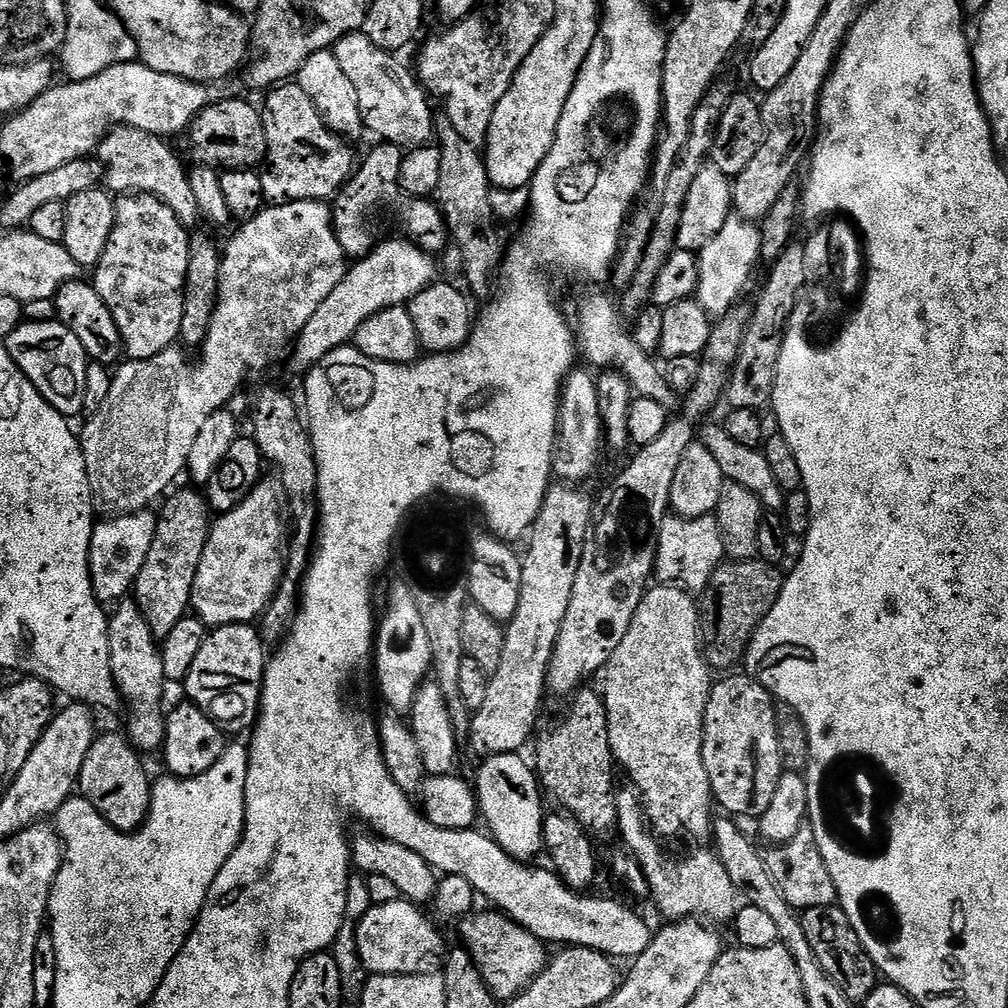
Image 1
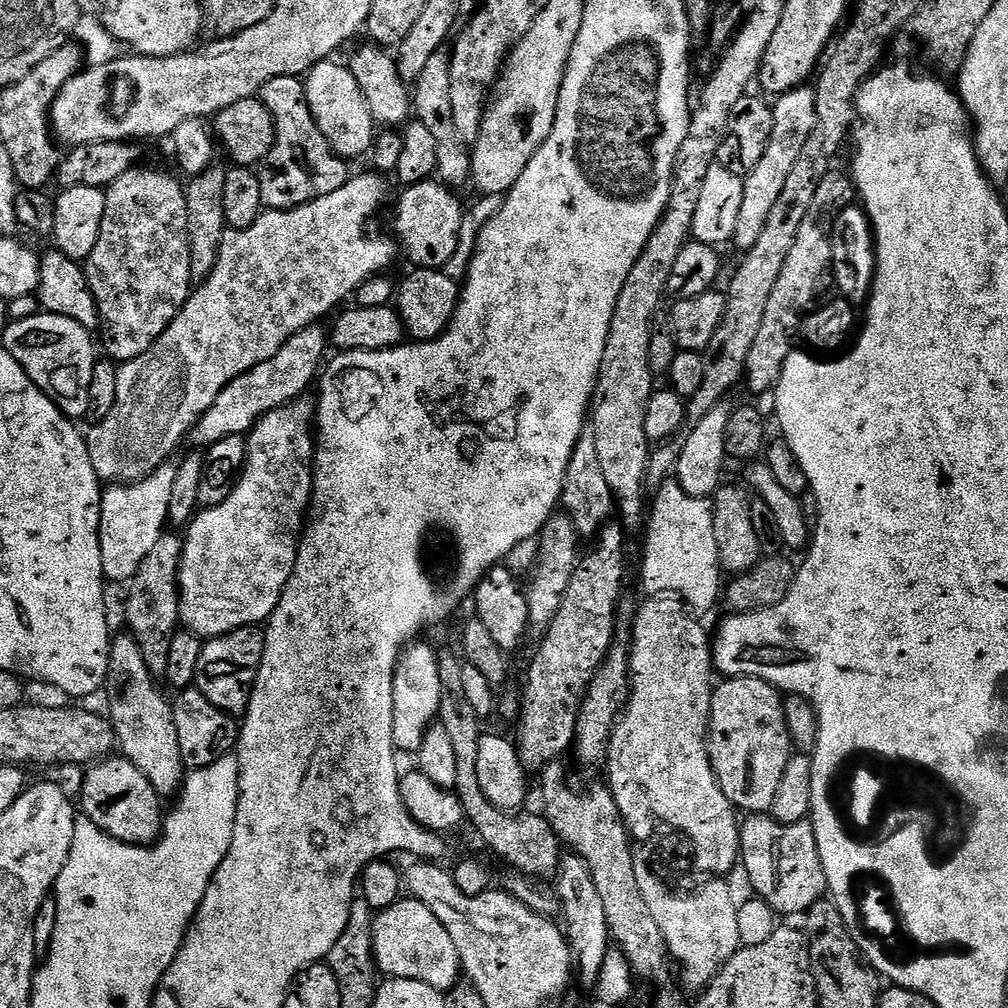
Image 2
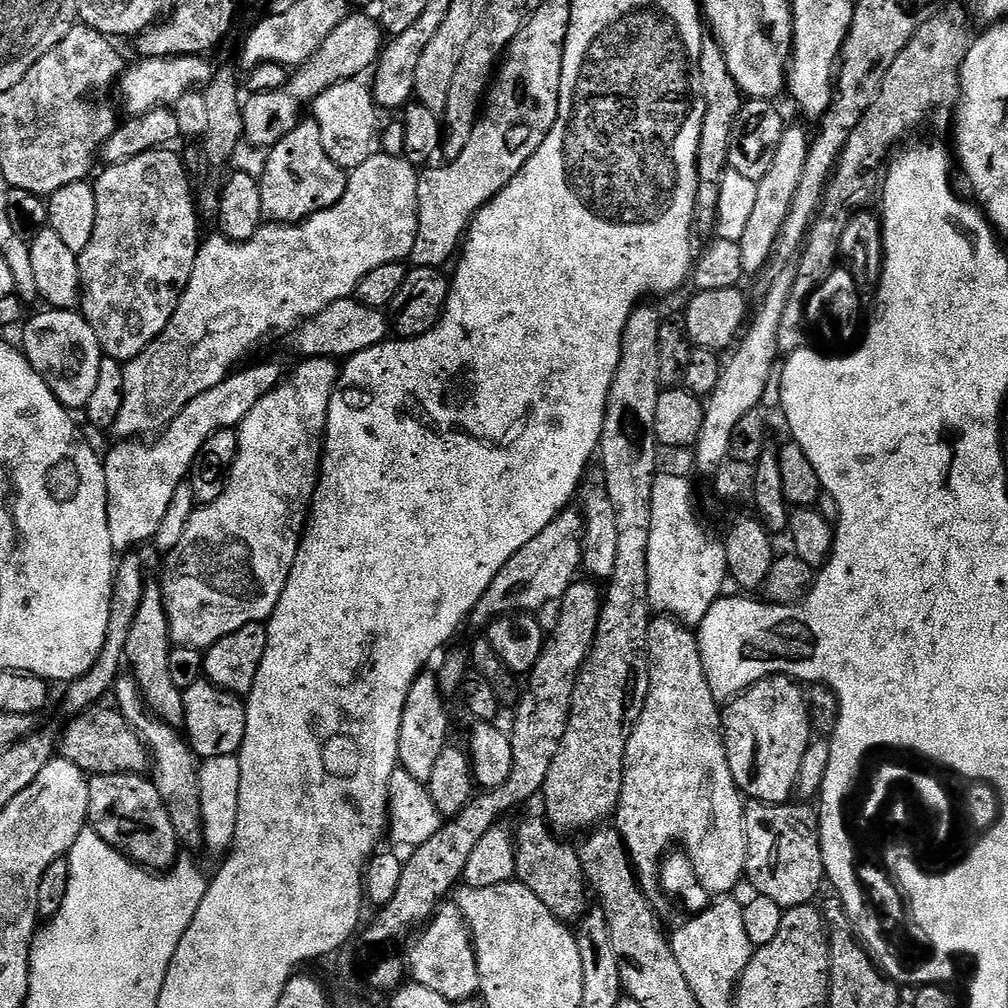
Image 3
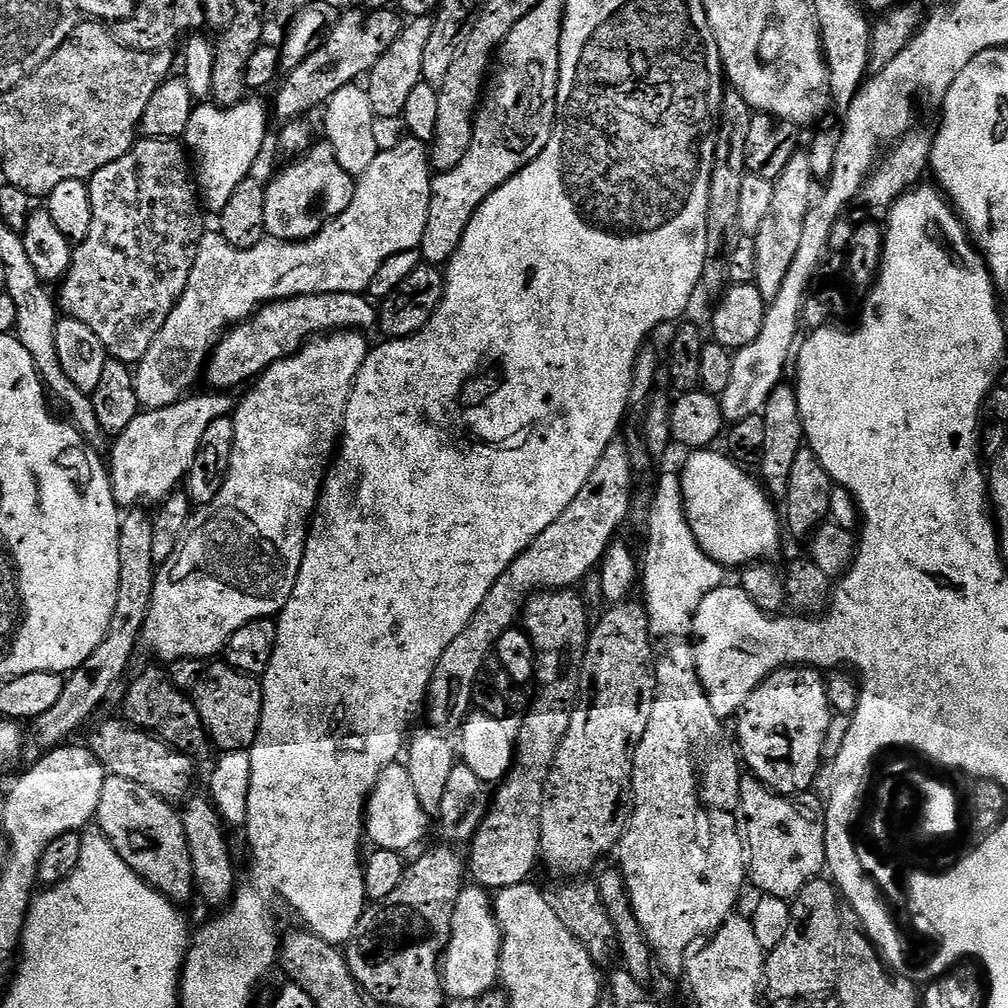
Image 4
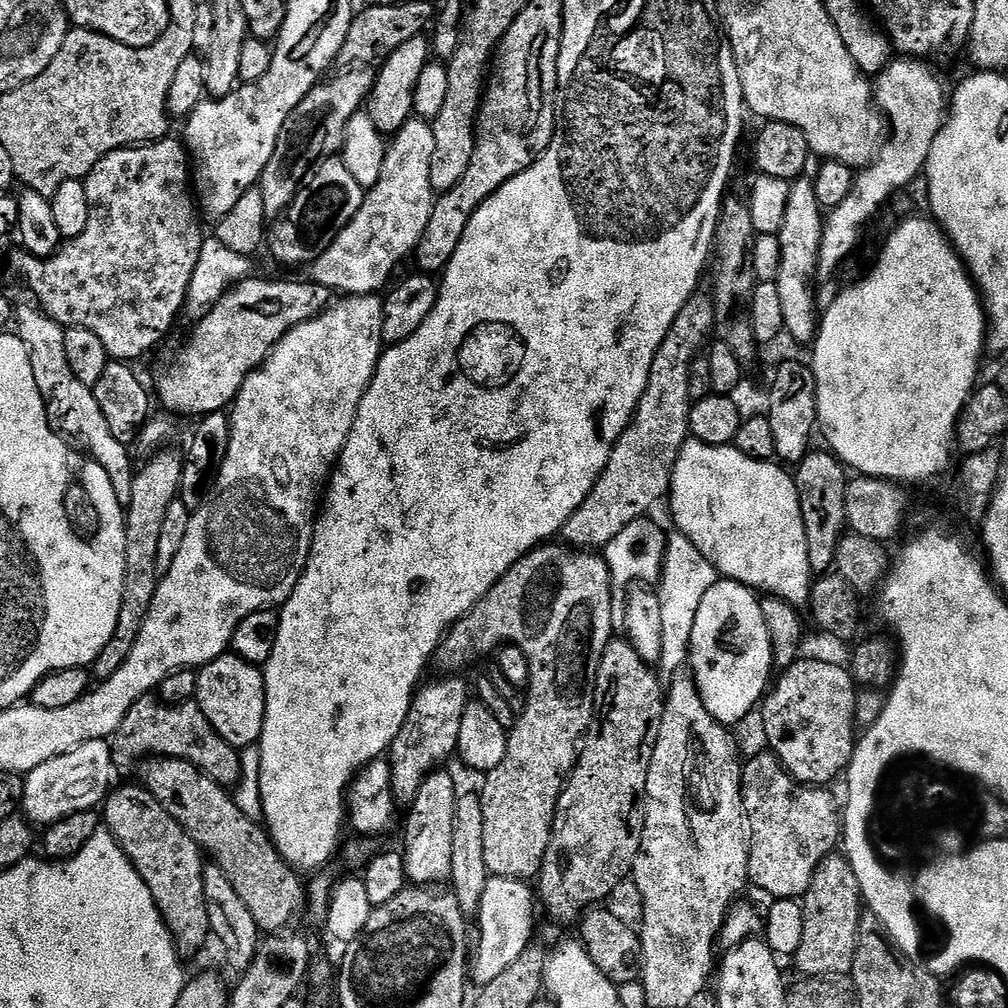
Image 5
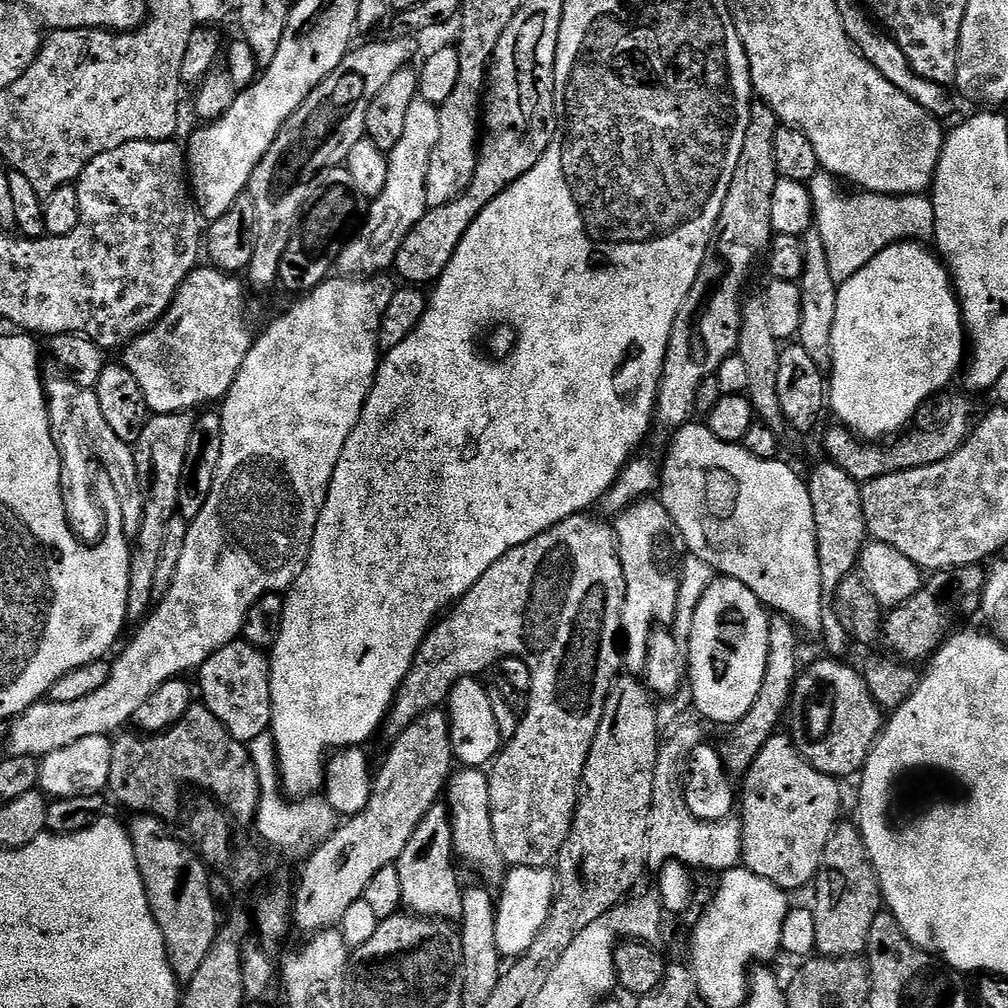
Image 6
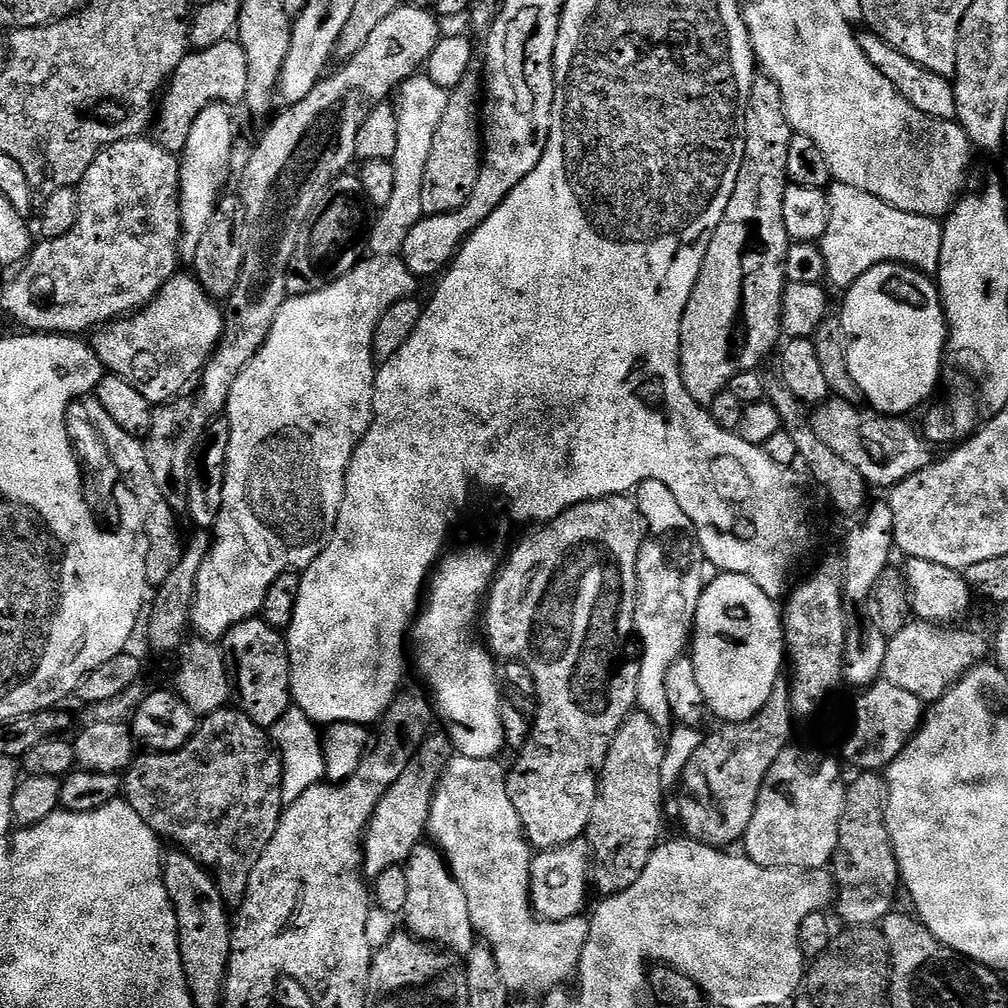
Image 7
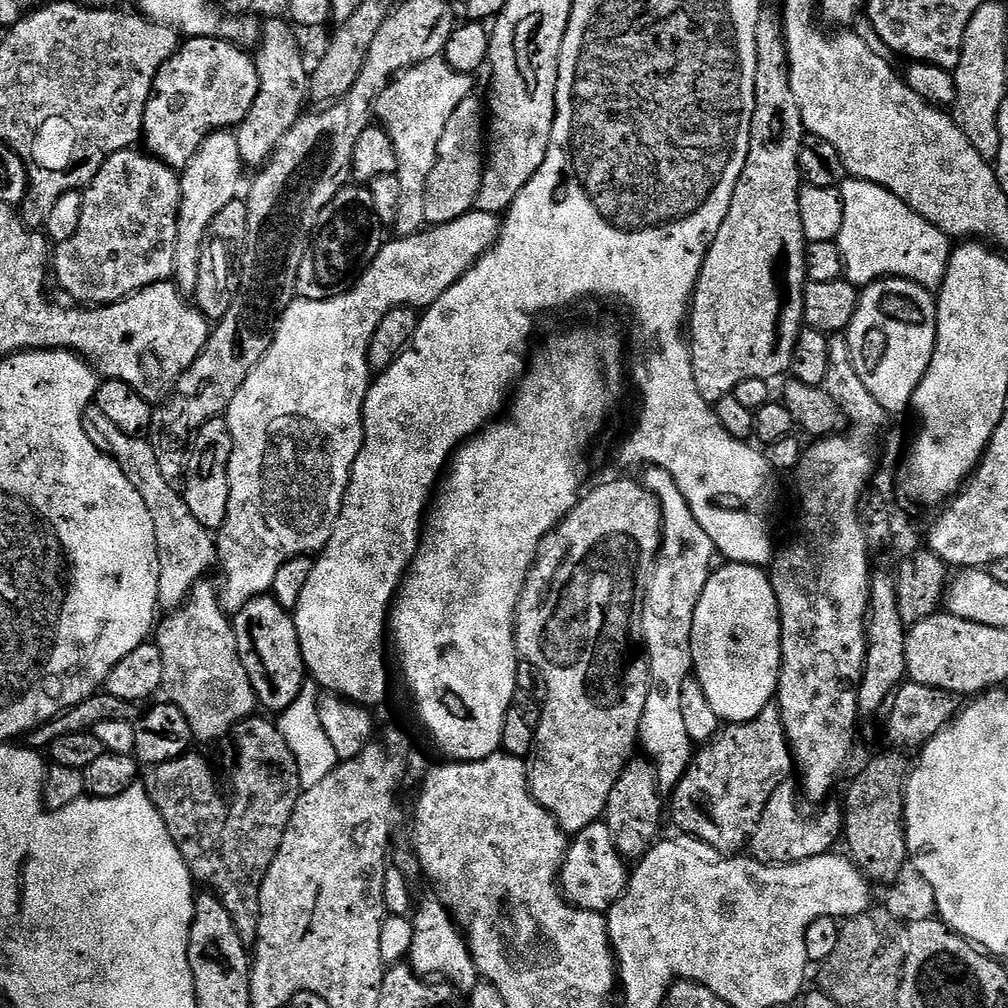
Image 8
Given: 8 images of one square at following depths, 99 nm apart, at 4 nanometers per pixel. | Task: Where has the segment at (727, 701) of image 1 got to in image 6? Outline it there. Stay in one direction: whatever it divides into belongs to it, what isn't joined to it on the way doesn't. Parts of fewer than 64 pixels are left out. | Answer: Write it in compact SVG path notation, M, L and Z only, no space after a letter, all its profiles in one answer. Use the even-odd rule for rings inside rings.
M836 658L825 659L814 661L809 668L807 665L796 678L790 705L790 735L800 753L810 762L810 766L814 766L822 774L837 778L852 775L855 777L863 772L864 764L870 758L876 740L884 731L886 716L880 704L871 696L867 682L857 669L855 672L850 665L839 664L841 661Z

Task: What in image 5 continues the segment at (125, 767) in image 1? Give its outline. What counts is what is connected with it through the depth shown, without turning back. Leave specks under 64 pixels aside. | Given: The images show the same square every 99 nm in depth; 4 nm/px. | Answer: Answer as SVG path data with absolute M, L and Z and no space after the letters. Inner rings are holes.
M133 784L125 788L113 787L109 791L102 805L102 824L136 867L142 882L146 882L160 917L176 944L177 953L187 958L210 940L212 930L202 891L206 860L200 847L188 837L178 822L174 822L174 818L170 818L170 814L166 814L166 810L162 810L147 788Z

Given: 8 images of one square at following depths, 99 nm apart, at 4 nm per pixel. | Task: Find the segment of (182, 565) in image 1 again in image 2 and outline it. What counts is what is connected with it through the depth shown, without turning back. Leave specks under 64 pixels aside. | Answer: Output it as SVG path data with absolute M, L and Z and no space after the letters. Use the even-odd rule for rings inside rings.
M165 531L158 543L142 558L138 570L132 576L127 585L128 597L124 600L124 620L128 623L127 631L138 642L142 650L142 658L146 658L146 666L150 666L153 676L163 678L166 674L166 661L170 654L170 642L174 642L174 634L181 627L180 619L180 563L182 562L182 550L184 541L175 531Z

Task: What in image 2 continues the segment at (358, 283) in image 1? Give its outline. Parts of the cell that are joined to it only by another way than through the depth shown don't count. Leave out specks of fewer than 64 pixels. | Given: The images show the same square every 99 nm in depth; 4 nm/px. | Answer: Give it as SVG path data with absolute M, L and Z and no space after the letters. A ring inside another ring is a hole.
M315 323L298 330L298 334L291 336L286 346L274 354L274 358L266 358L266 362L258 362L258 366L246 370L246 374L234 378L234 382L230 382L230 386L218 394L214 406L210 406L210 410L192 427L190 440L207 446L227 436L247 437L263 416L301 399L304 391L317 383L318 373L326 360L324 347L329 347L330 340L325 329L323 332L320 327L319 323Z

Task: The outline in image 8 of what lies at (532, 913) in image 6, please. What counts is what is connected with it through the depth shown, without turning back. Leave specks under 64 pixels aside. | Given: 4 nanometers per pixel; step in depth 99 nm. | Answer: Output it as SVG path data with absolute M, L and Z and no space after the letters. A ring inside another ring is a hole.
M597 822L571 837L568 852L560 866L558 887L564 899L575 908L604 914L615 906L624 889L628 887L630 868L627 866L629 867L625 857L616 849L607 823Z

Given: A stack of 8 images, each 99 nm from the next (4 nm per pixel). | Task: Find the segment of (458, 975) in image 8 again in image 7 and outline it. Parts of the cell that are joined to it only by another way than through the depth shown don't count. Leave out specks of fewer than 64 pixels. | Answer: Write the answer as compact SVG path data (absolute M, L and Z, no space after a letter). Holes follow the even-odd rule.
M422 842L408 856L402 865L406 874L406 906L402 913L402 924L409 933L418 940L437 945L453 954L467 954L477 941L478 933L472 926L470 906L466 906L466 894L462 894L462 886L452 876L444 853L431 842Z

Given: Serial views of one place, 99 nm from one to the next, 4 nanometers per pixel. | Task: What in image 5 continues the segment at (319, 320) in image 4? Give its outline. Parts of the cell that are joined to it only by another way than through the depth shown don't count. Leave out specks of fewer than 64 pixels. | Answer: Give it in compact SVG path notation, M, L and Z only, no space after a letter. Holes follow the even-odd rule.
M249 278L247 280L241 280L240 283L237 284L235 288L231 288L229 290L229 292L225 296L223 296L222 299L219 302L217 302L212 307L212 309L210 309L210 311L208 311L208 313L205 314L205 316L199 317L197 324L200 324L200 325L198 325L197 328L193 330L192 337L190 337L188 340L188 348L182 349L181 352L177 354L176 361L173 362L172 369L170 369L169 372L164 372L161 374L160 377L157 378L157 380L156 380L156 392L157 393L155 392L155 395L158 397L158 400L159 400L158 395L160 395L160 400L162 403L164 403L164 408L166 411L177 412L177 414L180 416L196 416L195 418L203 418L205 416L209 416L210 414L214 414L215 412L224 412L225 409L227 409L229 407L229 405L231 405L233 403L233 401L235 401L236 395L238 393L240 393L240 388L246 382L246 378L248 377L248 375L252 373L252 370L254 368L259 368L260 365L264 363L264 359L267 358L267 356L270 353L272 353L276 343L280 339L282 339L282 337L284 337L286 335L286 333L288 333L290 330L294 330L294 326L298 326L302 322L306 322L310 318L314 318L318 314L322 314L324 311L326 311L329 304L333 303L333 300L334 300L334 293L331 288L327 288L326 286L322 286L321 284L319 284L318 282L314 282L310 278L304 278L304 280L256 280L256 279L257 278Z

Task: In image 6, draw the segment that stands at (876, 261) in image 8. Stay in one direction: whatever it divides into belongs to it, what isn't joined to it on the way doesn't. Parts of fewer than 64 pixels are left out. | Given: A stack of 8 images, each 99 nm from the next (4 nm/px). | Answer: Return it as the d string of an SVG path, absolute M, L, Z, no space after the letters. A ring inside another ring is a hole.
M821 171L814 174L814 178L807 183L808 193L812 195L814 211L814 231L822 238L822 246L826 250L826 262L830 262L830 278L834 278L836 285L847 282L866 262L870 262L882 250L895 244L905 242L924 242L935 237L934 206L927 195L918 196L883 196L877 192L857 191L857 196L847 196L840 187L841 181L831 172Z

